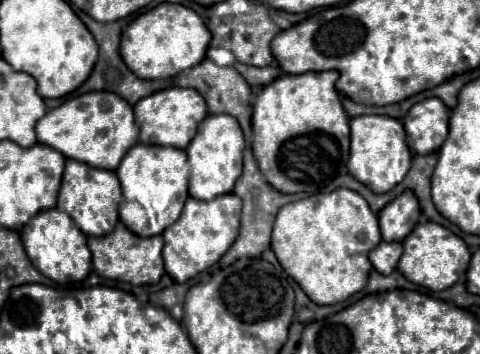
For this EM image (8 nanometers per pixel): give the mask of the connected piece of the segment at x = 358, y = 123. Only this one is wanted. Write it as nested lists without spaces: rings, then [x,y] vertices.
[[[355,116],[351,118],[351,156],[349,174],[373,192],[389,192],[411,168],[411,150],[407,146],[403,124],[389,116]]]

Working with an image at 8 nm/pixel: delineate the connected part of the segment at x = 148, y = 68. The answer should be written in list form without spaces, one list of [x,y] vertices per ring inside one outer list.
[[[163,2],[143,14],[139,14],[123,32],[121,38],[121,58],[129,70],[139,78],[169,78],[191,66],[199,64],[205,58],[211,32],[203,20],[183,4]]]

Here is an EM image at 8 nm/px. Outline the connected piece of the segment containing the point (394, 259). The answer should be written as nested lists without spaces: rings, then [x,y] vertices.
[[[381,242],[371,250],[371,262],[377,272],[391,274],[397,268],[399,254],[403,254],[403,246],[399,242]]]

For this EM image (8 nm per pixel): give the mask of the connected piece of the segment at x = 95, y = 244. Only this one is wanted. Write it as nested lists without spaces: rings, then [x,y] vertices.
[[[119,222],[111,234],[89,236],[87,238],[87,246],[89,246],[91,254],[93,254],[93,268],[103,278],[121,280],[121,282],[129,282],[129,284],[141,286],[141,284],[159,282],[161,274],[165,272],[163,270],[163,258],[161,258],[163,236],[141,238],[141,236],[133,234],[131,230],[127,230],[127,226],[123,226],[123,222]]]

